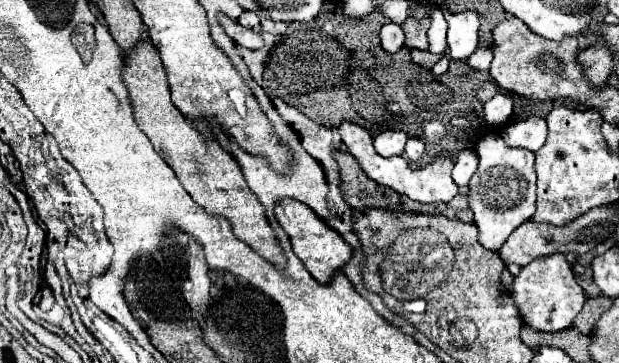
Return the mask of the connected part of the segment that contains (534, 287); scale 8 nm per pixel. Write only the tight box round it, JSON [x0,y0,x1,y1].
[512,253,586,331]

